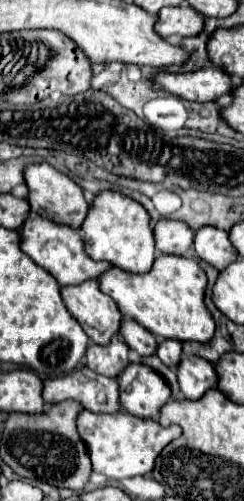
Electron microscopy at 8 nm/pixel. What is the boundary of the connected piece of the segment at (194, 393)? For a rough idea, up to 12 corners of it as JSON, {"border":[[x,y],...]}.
{"border":[[197,356],[179,364],[181,392],[205,396],[219,382],[215,366]]}

